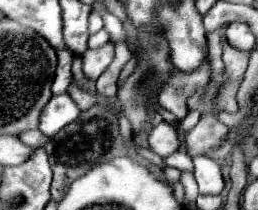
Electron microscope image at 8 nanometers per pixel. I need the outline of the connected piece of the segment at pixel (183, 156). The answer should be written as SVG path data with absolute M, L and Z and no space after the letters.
M173 153L173 155L169 155L169 157L165 159L165 163L167 163L169 167L177 167L177 169L181 169L181 171L193 173L193 161L191 161L191 157L189 157L187 153Z

